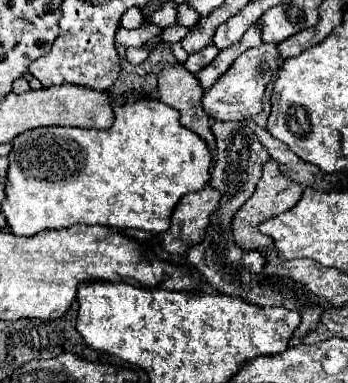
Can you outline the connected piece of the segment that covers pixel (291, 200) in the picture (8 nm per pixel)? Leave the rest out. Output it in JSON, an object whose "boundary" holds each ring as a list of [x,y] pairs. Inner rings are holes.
{"boundary":[[[268,160],[262,168],[262,178],[258,180],[256,184],[256,192],[244,202],[244,206],[234,214],[232,218],[232,234],[234,234],[234,242],[242,248],[242,250],[268,250],[274,240],[270,236],[262,236],[258,232],[258,224],[268,220],[268,218],[274,218],[278,214],[282,214],[284,210],[292,208],[302,196],[302,186],[296,184],[294,180],[286,178],[280,170],[278,170],[278,164],[274,160]]]}

